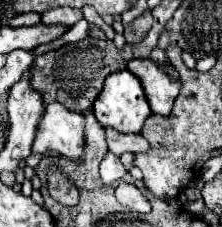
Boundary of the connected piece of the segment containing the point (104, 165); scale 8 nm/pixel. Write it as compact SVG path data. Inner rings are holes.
M111 152L105 155L99 166L99 174L105 185L122 178L126 173L127 170L121 163L120 158Z

